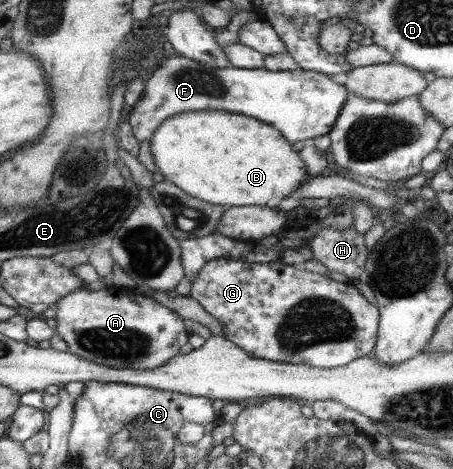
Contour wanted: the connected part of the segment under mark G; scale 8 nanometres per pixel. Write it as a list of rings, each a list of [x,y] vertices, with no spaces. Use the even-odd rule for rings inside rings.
[[[218,258],[207,262],[191,283],[189,296],[196,298],[211,316],[222,322],[222,335],[259,358],[333,369],[373,354],[377,344],[381,311],[368,302],[351,281],[339,282],[327,275],[300,270],[280,260],[250,263]]]

